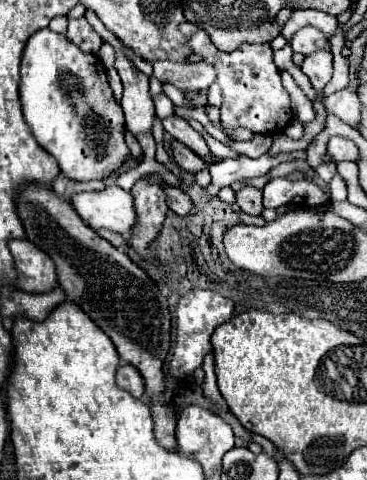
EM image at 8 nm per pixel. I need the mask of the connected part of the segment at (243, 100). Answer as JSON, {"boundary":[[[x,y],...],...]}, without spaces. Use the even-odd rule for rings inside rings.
{"boundary":[[[190,22],[182,24],[182,32],[190,36],[188,46],[196,54],[204,56],[204,60],[210,62],[218,72],[216,82],[220,84],[224,94],[224,102],[220,106],[220,122],[224,130],[230,132],[234,128],[246,128],[250,132],[260,132],[260,134],[282,132],[293,119],[293,113],[290,110],[290,96],[282,86],[278,68],[274,66],[274,58],[272,58],[274,52],[270,44],[242,44],[240,50],[226,54],[212,44],[210,36],[202,28],[194,26],[192,30],[188,30],[188,26]]]}

